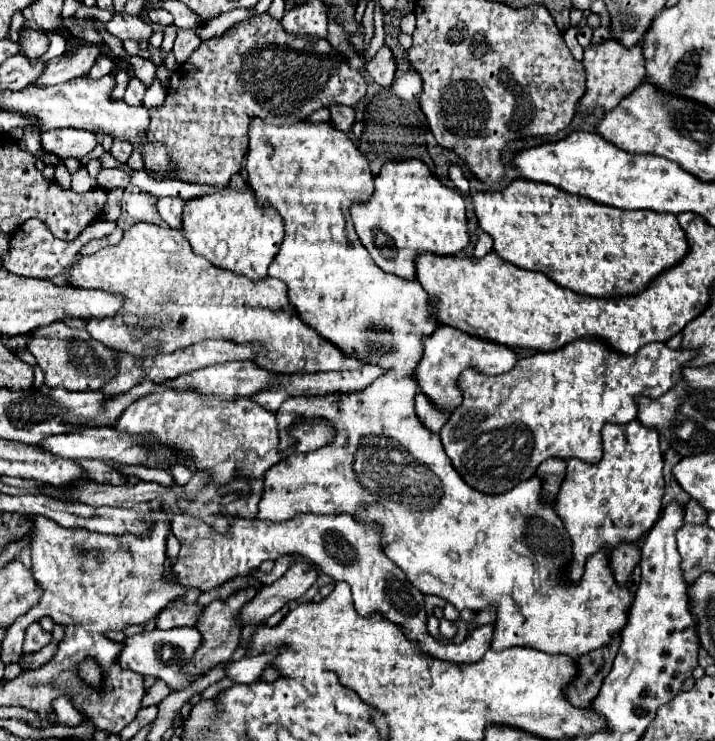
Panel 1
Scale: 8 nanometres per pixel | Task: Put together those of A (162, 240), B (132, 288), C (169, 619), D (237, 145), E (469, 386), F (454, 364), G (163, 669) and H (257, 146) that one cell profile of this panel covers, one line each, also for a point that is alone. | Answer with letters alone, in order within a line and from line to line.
A B
C
D
E
F
G
H

